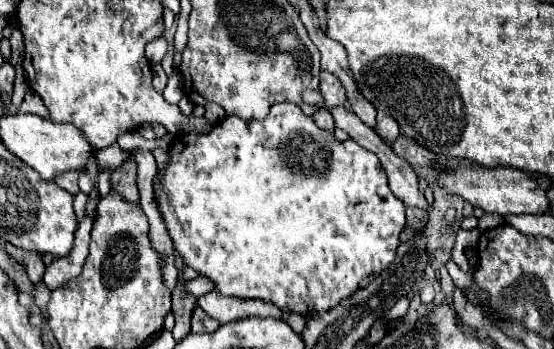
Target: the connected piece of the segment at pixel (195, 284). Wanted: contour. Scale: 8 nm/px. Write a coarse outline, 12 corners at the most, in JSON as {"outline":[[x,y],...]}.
{"outline":[[202,277],[188,281],[194,297],[212,291],[212,281]]}

